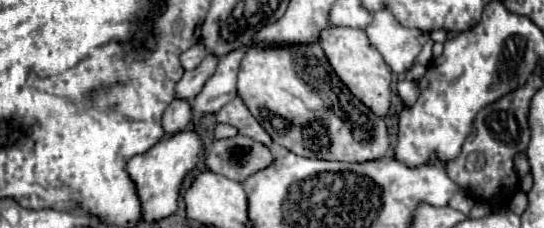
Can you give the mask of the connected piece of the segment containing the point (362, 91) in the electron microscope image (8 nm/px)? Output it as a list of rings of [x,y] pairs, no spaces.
[[[330,27],[322,33],[320,45],[336,71],[336,75],[342,79],[342,83],[356,95],[368,109],[372,109],[378,117],[386,117],[390,109],[390,81],[392,73],[390,67],[384,63],[380,51],[370,45],[366,33],[362,29],[352,29],[352,27]]]

